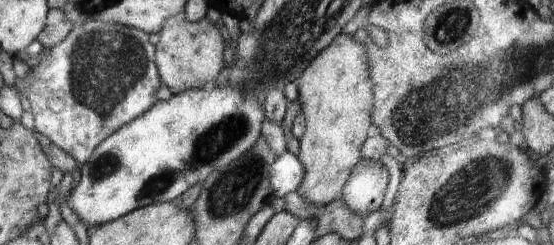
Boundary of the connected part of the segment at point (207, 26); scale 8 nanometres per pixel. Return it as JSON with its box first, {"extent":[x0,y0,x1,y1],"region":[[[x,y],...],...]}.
{"extent":[156,16,226,94],"region":[[[207,16],[198,22],[190,22],[185,17],[172,17],[165,21],[156,38],[158,68],[173,94],[213,85],[226,64],[223,60],[223,38],[219,28]]]}

